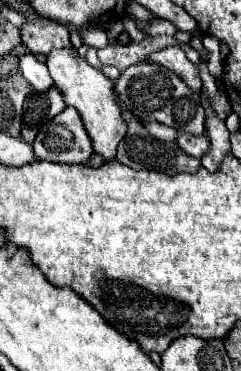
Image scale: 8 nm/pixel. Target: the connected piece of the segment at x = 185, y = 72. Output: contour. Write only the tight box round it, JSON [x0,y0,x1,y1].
[147,45,203,91]

